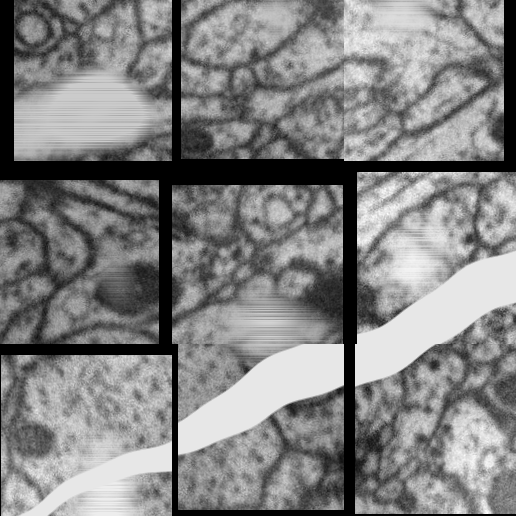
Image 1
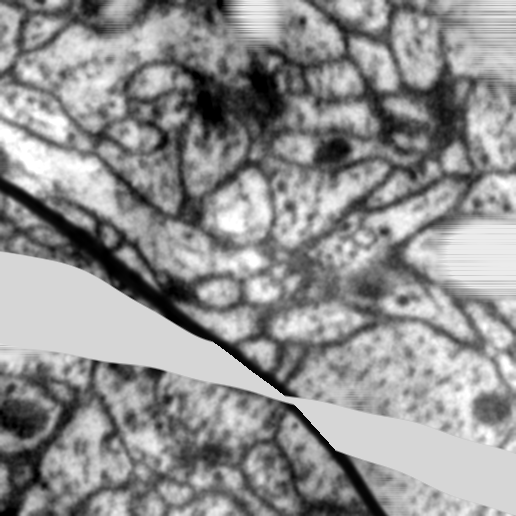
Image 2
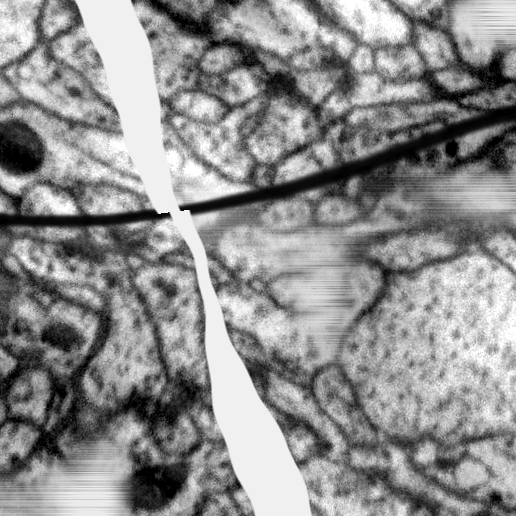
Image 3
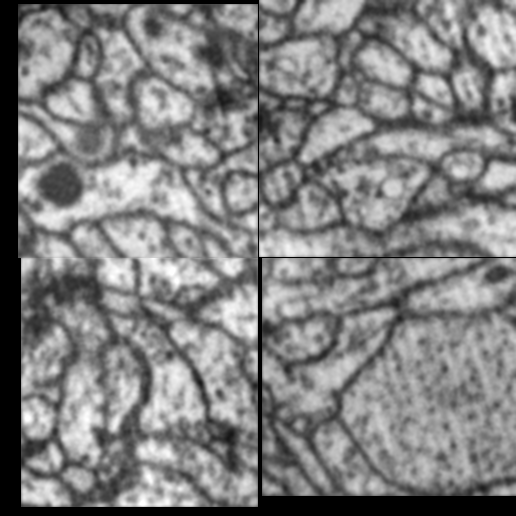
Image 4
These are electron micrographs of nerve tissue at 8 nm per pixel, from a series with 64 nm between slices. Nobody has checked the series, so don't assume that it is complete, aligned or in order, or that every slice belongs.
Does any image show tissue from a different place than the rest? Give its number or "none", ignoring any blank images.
none

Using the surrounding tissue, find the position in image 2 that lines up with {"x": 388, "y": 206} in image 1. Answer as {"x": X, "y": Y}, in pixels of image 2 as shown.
{"x": 135, "y": 225}

